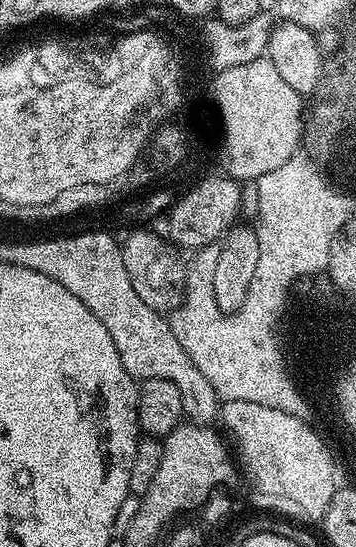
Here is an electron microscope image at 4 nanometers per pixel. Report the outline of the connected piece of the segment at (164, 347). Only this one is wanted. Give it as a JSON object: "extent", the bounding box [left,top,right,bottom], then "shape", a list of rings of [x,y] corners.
{"extent":[18,231,220,425],"shape":[[[102,231],[96,238],[50,241],[49,244],[27,246],[21,249],[18,259],[21,264],[35,261],[35,270],[42,269],[42,272],[54,274],[54,277],[58,277],[59,281],[66,282],[70,289],[74,289],[79,297],[87,300],[87,305],[90,305],[90,308],[102,317],[104,327],[112,339],[120,363],[124,363],[124,371],[128,371],[130,377],[142,381],[152,378],[166,379],[174,383],[177,390],[180,391],[180,399],[183,400],[183,414],[191,422],[210,425],[213,422],[213,417],[219,416],[220,398],[218,392],[212,387],[209,379],[200,373],[200,367],[196,367],[196,363],[187,355],[184,347],[180,347],[176,343],[176,334],[173,333],[167,318],[148,303],[144,303],[140,296],[136,295],[136,291],[131,289],[132,281],[125,270],[119,242],[113,241],[109,232]]]}

